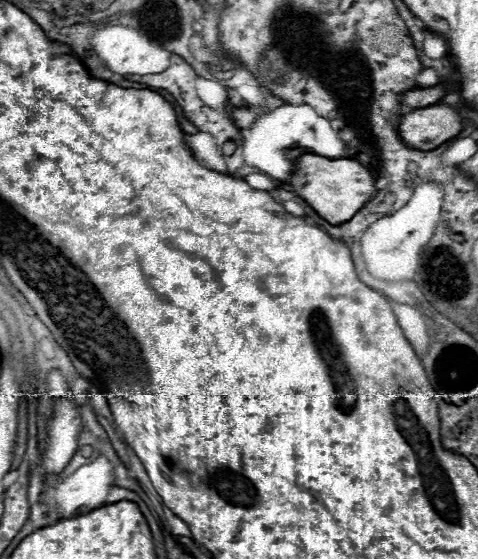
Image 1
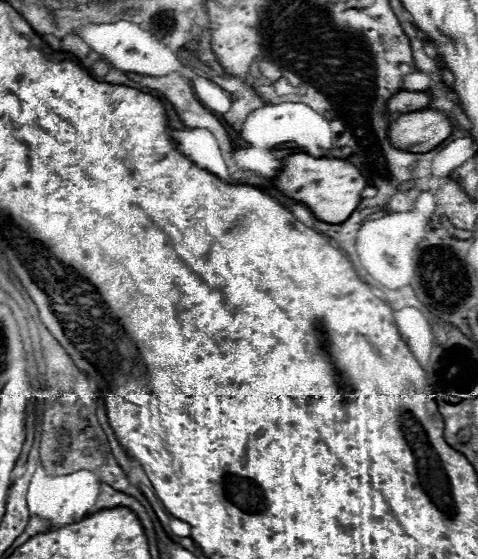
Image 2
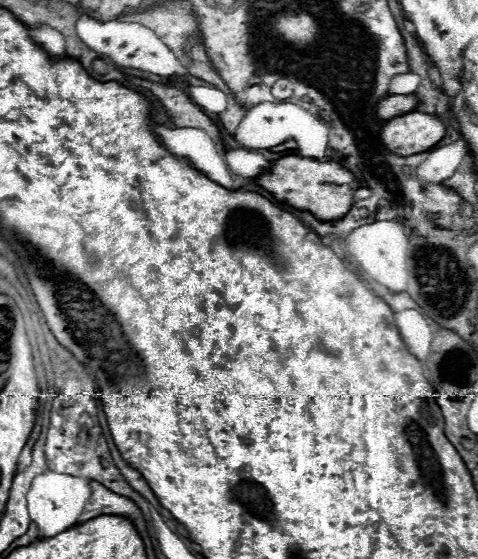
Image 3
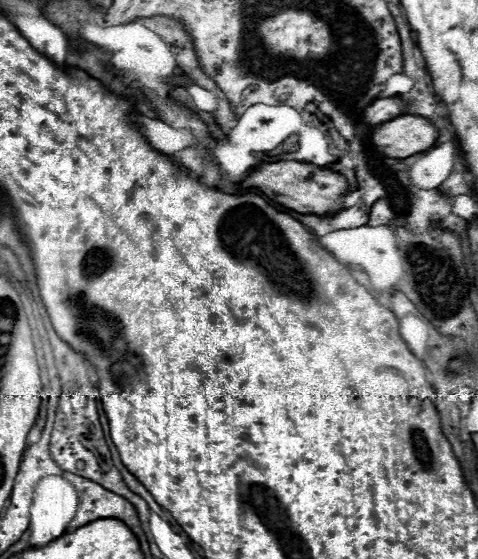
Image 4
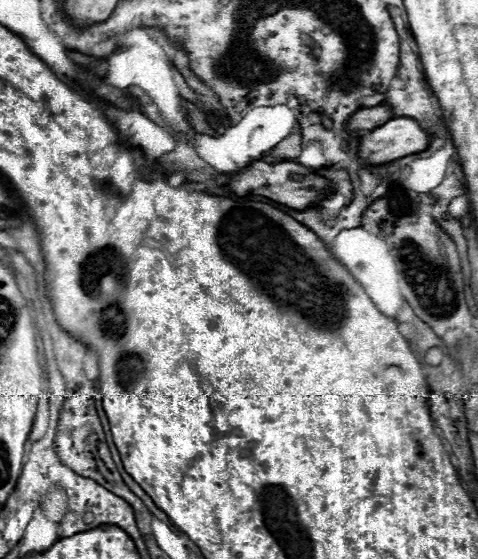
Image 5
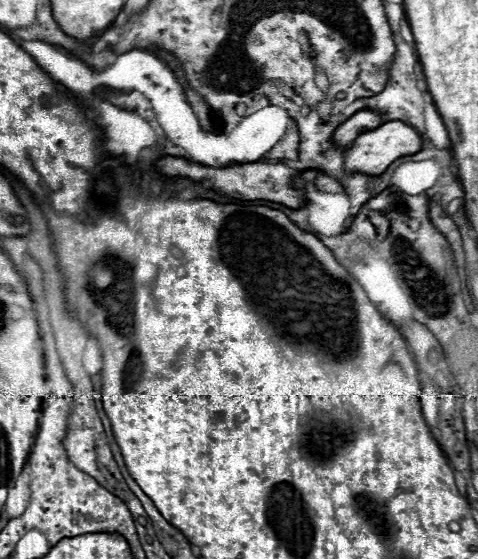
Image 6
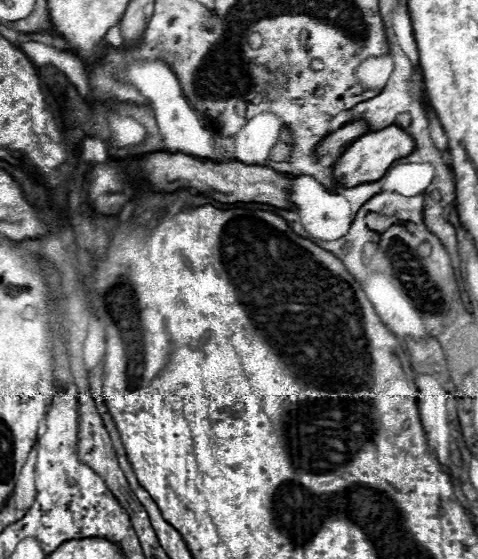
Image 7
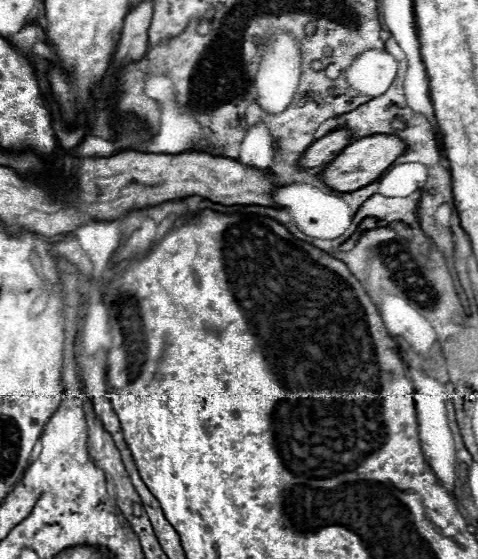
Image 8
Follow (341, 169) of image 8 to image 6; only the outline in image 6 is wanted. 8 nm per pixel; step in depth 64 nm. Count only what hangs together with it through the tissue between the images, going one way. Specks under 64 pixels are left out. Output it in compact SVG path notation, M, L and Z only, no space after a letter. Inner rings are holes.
M390 120L370 132L360 134L354 140L354 144L348 148L344 168L350 172L362 172L368 176L380 176L396 158L416 154L420 148L422 148L422 136L414 126L410 126L402 120Z

